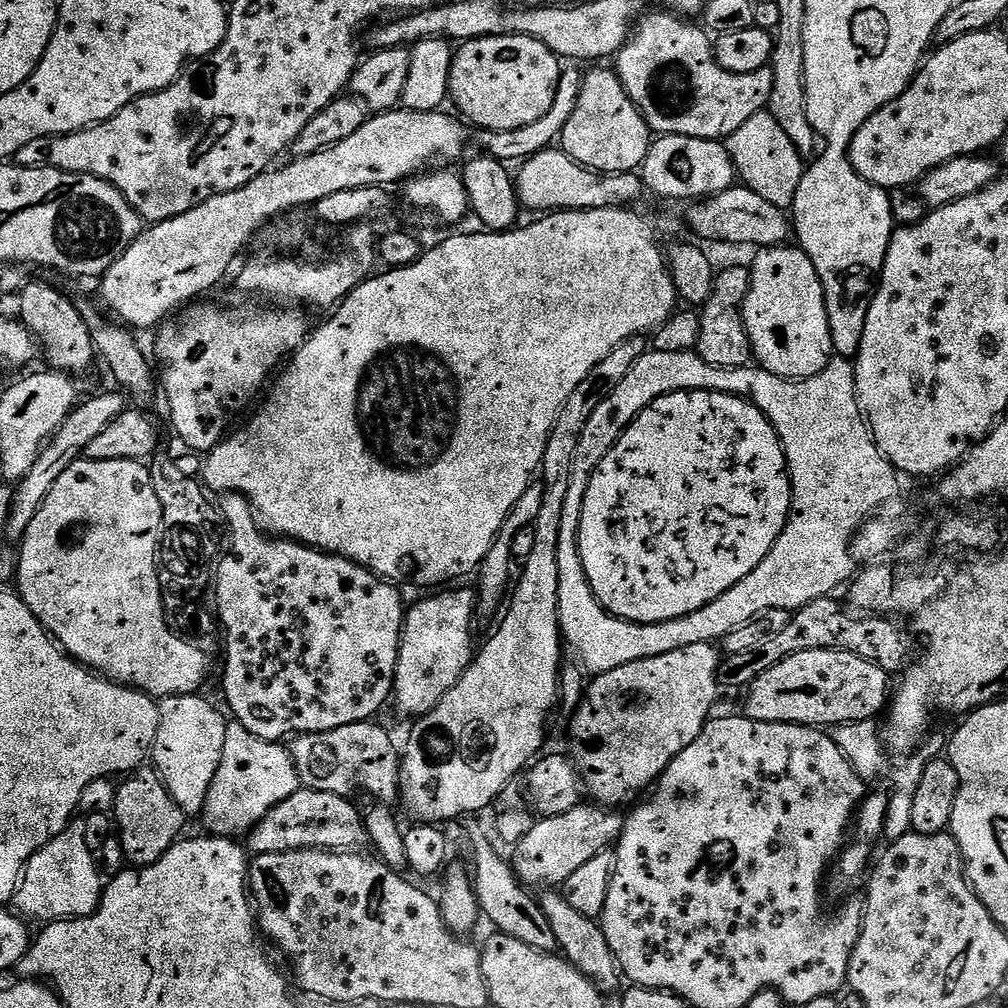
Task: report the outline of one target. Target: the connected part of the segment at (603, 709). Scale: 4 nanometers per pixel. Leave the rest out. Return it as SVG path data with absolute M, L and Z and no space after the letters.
M716 644L682 646L682 650L670 650L670 654L658 654L658 658L642 658L638 662L626 662L618 670L601 672L587 685L580 705L572 716L572 752L576 771L587 795L600 806L620 806L632 800L644 787L655 785L670 762L702 734L713 715L716 695L722 692L718 683L722 652Z

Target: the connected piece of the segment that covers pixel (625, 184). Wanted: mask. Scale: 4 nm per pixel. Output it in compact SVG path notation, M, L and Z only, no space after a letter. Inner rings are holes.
M553 146L534 154L519 165L520 173L515 173L516 196L521 205L532 214L551 214L553 212L585 212L586 210L610 210L611 208L632 208L646 196L644 177L635 172L599 172L593 168L574 162L559 147Z

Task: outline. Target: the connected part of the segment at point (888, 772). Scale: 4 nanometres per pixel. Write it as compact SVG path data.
M859 720L857 724L838 724L831 729L832 741L846 754L846 758L852 764L852 769L866 782L872 782L879 776L885 776L888 784L892 787L890 791L890 811L884 823L885 841L891 842L902 838L906 833L912 831L912 819L914 818L914 794L918 794L918 782L922 782L924 768L929 760L935 760L945 751L945 737L929 735L919 745L918 753L907 757L905 764L891 764L889 749L886 747L886 740L880 737L879 723L876 720Z

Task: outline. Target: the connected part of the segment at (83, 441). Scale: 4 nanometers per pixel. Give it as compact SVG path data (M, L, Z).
M115 391L104 392L101 396L92 396L88 401L85 399L83 403L72 409L66 422L62 422L62 426L58 426L56 433L48 439L44 449L38 454L38 462L30 466L30 474L23 476L15 485L12 512L8 515L7 539L10 538L13 542L24 539L34 514L38 514L46 494L50 494L50 486L54 486L54 482L58 482L58 478L62 478L62 474L70 470L74 461L81 459L82 453L88 449L90 442L98 438L98 434L102 434L102 430L106 430L106 426L110 426L110 422L114 422L129 407L129 397L123 391Z

